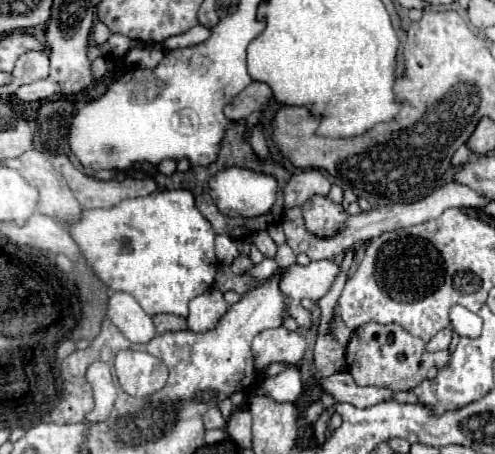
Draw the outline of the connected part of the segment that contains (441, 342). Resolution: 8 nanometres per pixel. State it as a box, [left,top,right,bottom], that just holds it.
[426,329,452,353]

